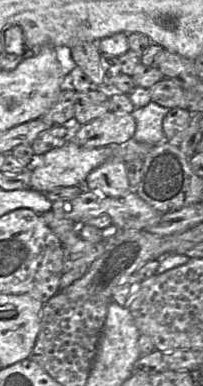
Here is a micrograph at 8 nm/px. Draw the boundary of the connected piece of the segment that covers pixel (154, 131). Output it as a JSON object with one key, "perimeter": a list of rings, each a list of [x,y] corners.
{"perimeter":[[[153,101],[144,107],[135,108],[131,113],[136,121],[133,139],[151,146],[167,141],[162,122],[169,110],[169,108],[162,107]]]}

